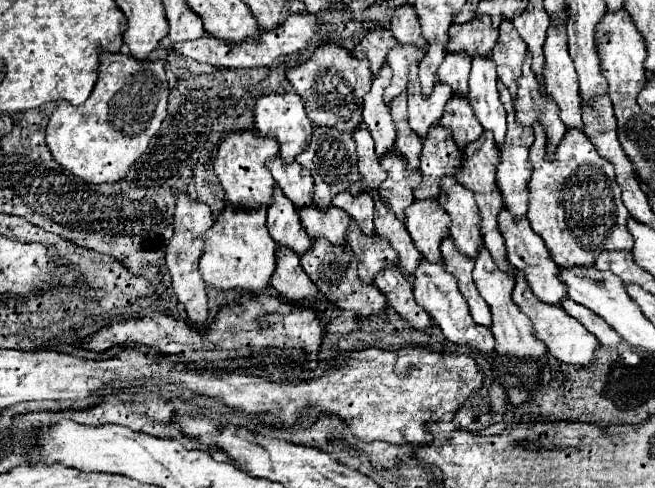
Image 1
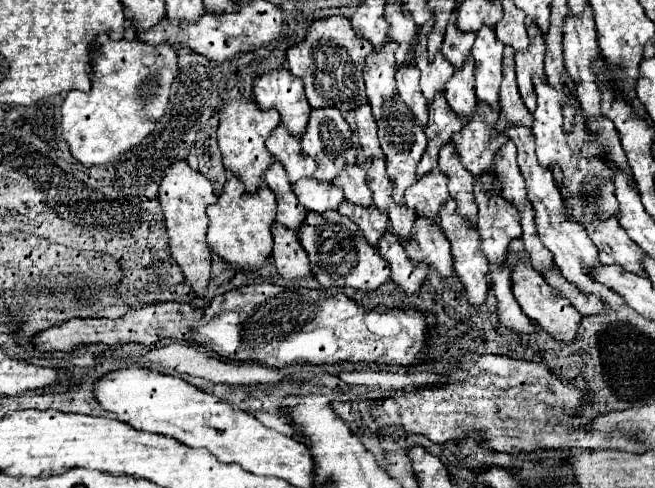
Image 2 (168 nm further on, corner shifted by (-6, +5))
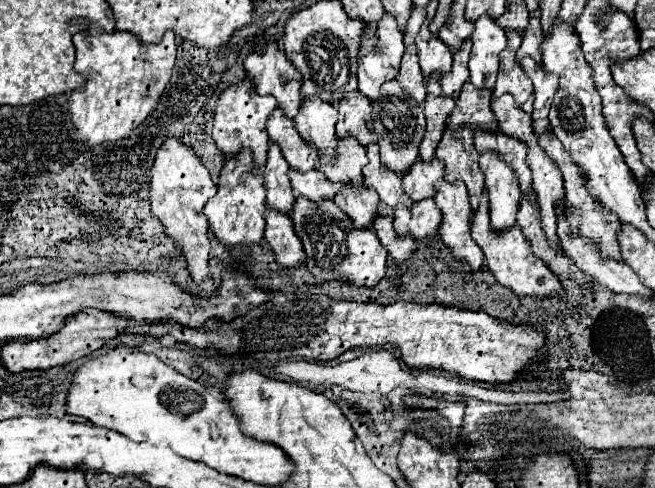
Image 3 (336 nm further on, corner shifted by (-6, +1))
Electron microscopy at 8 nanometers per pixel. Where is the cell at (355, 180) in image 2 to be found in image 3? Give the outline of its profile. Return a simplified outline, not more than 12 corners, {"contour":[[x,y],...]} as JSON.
{"contour":[[339,138],[335,154],[319,168],[331,182],[363,184],[365,148]]}

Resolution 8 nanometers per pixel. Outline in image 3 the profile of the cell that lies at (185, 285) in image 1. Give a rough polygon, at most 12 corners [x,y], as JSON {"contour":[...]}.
{"contour":[[181,138],[151,168],[153,214],[181,246],[195,284],[209,274],[215,196],[209,170]]}

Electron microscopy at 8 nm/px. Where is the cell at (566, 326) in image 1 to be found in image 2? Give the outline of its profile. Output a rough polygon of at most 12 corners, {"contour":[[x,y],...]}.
{"contour":[[515,242],[515,300],[539,328],[573,342],[581,314],[555,294]]}

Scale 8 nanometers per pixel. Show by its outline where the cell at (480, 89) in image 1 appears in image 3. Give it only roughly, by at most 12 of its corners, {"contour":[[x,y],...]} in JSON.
{"contour":[[495,18],[475,20],[471,82],[493,88],[505,30]]}

